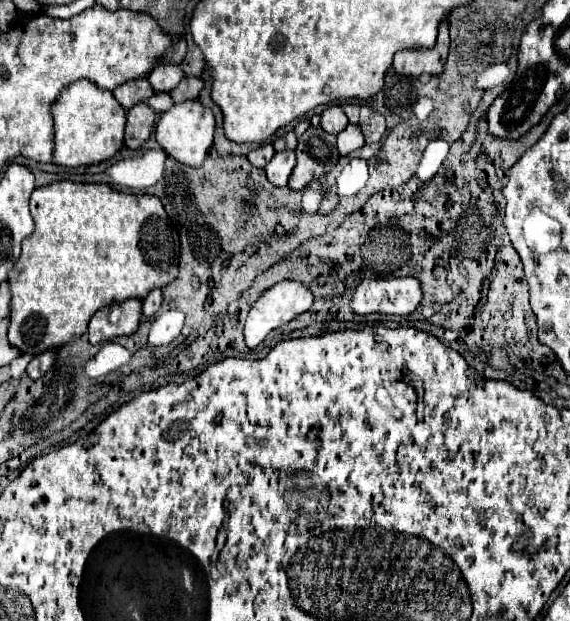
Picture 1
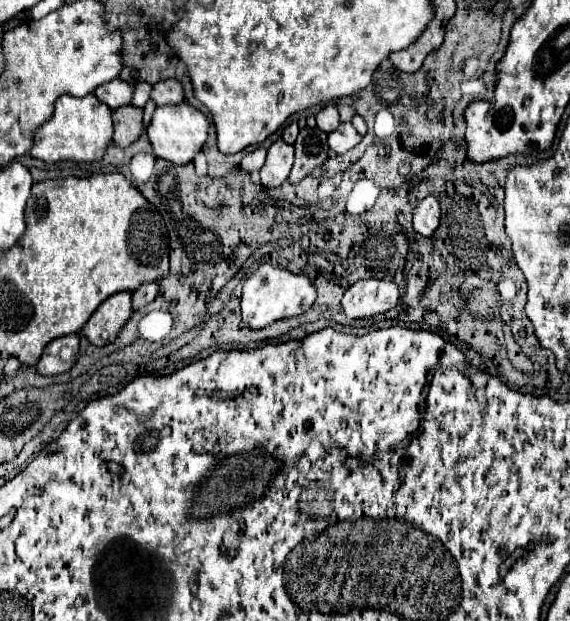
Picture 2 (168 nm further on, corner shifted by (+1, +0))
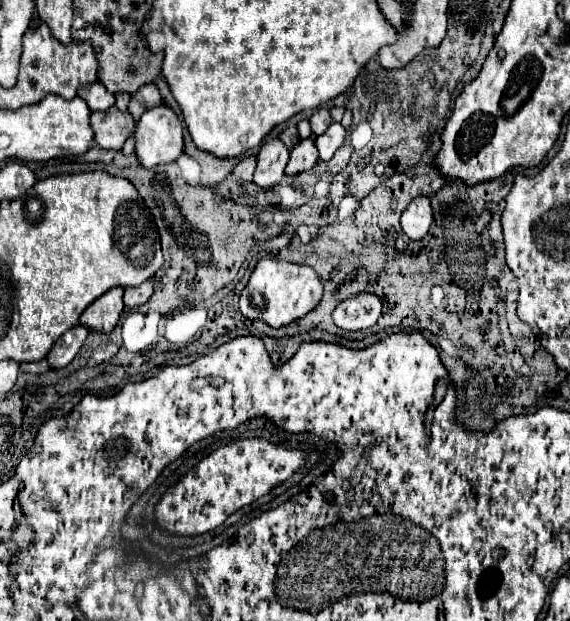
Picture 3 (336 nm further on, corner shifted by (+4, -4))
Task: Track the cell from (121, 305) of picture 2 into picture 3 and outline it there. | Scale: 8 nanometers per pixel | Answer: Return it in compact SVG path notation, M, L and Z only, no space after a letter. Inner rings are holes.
M111 288L111 292L105 292L105 296L99 296L99 300L87 306L79 324L95 332L109 334L119 322L121 312L123 312L123 288Z

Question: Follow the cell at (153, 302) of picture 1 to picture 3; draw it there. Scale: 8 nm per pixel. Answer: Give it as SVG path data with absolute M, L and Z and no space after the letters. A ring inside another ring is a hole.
M147 280L143 284L139 284L137 288L125 288L125 308L135 308L135 306L141 306L145 304L153 294L153 282Z

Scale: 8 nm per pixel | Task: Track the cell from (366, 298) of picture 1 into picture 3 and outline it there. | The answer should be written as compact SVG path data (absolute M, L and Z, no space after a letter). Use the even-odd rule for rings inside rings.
M363 292L357 294L355 298L341 302L333 312L333 322L347 332L357 332L371 328L379 316L381 316L381 300L375 294Z

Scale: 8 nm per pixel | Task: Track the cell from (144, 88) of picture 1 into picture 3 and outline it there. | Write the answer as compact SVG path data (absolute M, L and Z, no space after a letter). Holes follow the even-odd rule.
M93 82L87 86L81 86L77 92L91 110L107 110L115 104L115 96L111 92L107 92L107 88L103 88L103 84Z

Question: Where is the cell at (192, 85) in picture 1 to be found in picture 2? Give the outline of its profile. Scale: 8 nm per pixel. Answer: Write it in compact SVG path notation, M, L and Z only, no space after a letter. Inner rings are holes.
M176 78L162 80L154 86L152 100L162 106L162 104L182 104L184 102L184 86Z

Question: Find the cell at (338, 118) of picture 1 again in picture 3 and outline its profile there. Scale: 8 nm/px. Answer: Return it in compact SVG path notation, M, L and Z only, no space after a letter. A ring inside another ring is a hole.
M317 110L317 112L309 118L309 122L311 122L311 130L313 130L315 134L323 134L323 132L329 128L329 124L331 124L329 110Z

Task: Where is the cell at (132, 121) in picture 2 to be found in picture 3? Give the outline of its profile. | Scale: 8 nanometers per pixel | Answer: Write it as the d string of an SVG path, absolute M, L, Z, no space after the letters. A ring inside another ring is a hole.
M115 106L103 112L91 112L91 128L95 142L101 148L121 150L123 142L133 134L135 120L129 112L119 112Z

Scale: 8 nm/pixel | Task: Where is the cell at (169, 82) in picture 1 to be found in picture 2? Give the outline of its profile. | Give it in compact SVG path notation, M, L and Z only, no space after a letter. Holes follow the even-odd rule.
M142 82L142 84L136 84L136 92L134 92L134 102L132 106L144 106L148 100L150 100L150 94L152 94L152 86L148 82Z

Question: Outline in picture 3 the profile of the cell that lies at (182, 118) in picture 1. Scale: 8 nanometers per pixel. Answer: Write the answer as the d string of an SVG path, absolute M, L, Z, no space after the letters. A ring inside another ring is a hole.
M159 104L139 118L135 154L143 168L175 162L183 154L183 124L171 108Z

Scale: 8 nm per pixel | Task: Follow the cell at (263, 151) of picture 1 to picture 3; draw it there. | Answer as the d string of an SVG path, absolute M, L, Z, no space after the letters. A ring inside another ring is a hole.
M247 156L247 158L243 158L243 160L241 160L241 162L235 166L233 174L235 174L237 178L245 180L245 182L251 182L251 178L253 178L253 172L255 172L255 164L257 164L255 156Z

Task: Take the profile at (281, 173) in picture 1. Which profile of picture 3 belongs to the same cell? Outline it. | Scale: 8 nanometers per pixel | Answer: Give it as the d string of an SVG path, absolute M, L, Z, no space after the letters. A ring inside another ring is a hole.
M279 138L267 140L257 154L257 170L253 174L253 182L259 188L271 188L281 182L285 164L289 160L289 150Z

